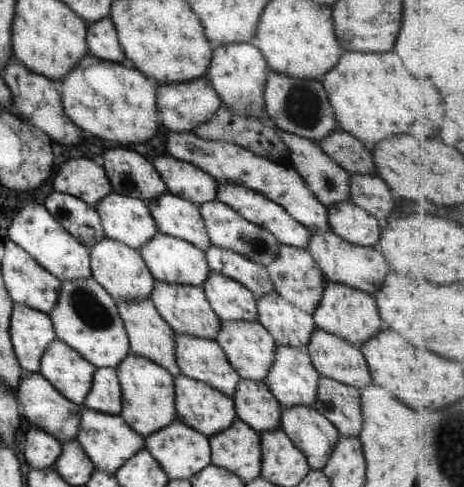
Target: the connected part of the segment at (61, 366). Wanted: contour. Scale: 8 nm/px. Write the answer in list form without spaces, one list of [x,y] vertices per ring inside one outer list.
[[[52,340],[42,354],[38,374],[69,402],[81,405],[91,386],[95,366],[60,340]]]

